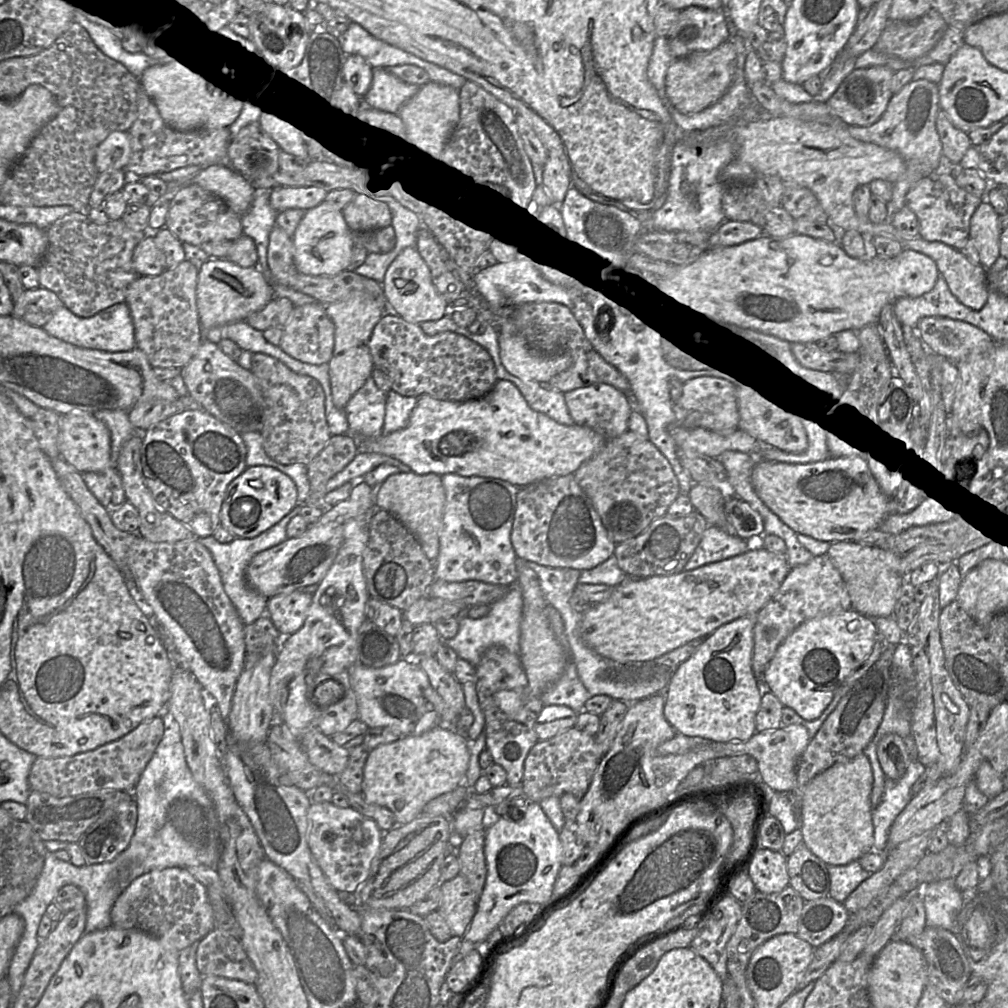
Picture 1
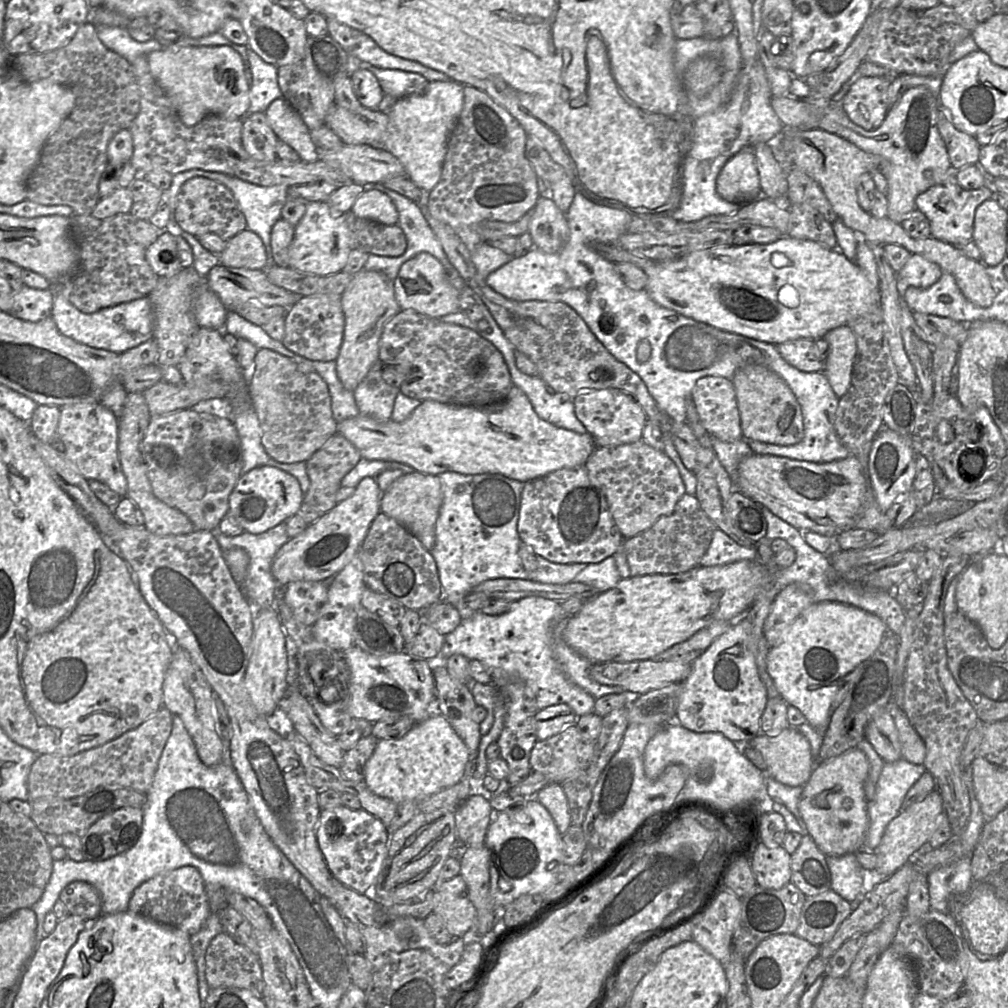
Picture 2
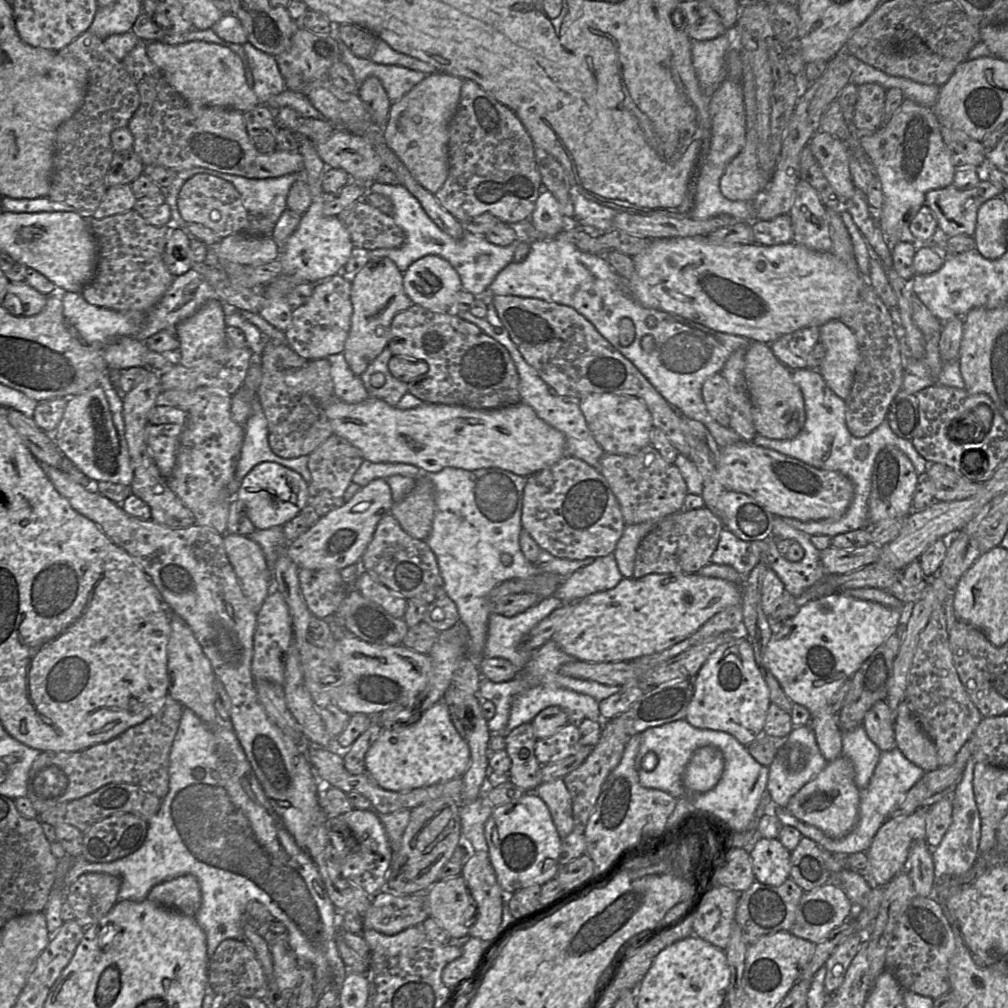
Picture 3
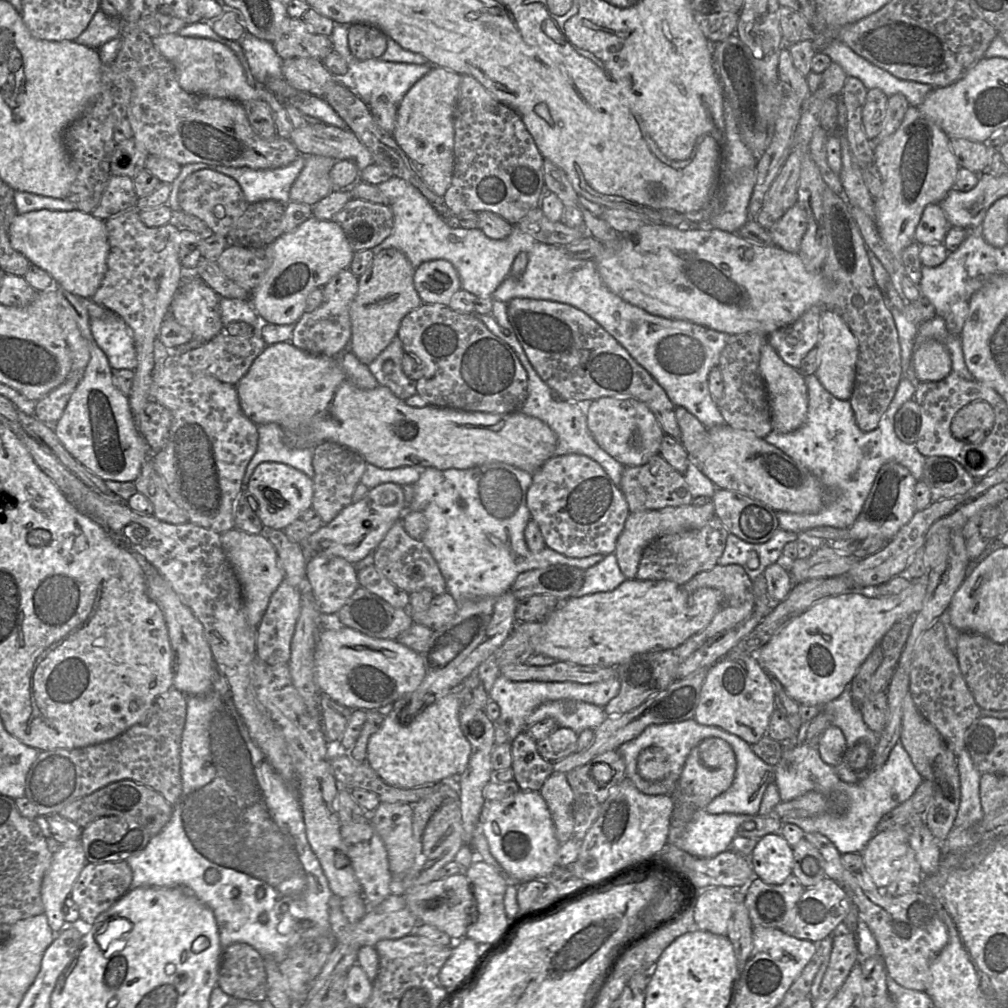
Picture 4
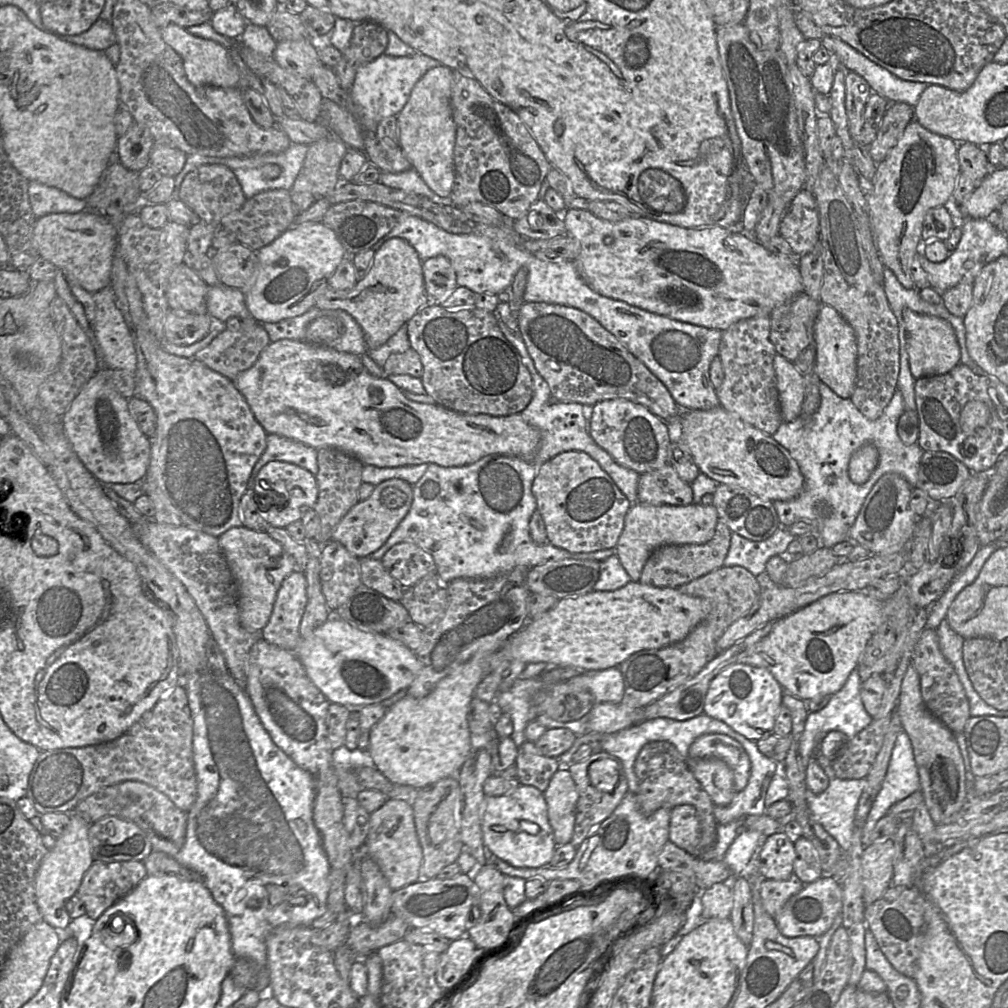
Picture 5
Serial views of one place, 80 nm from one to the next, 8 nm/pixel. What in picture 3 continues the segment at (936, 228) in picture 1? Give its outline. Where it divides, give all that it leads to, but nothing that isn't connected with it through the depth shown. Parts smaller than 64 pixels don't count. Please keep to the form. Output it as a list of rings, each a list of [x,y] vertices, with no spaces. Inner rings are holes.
[[[982,177],[972,189],[960,190],[951,184],[945,188],[929,191],[924,205],[935,214],[938,235],[951,237],[955,235],[973,236],[976,229],[979,207],[989,199],[1001,197],[1005,190]]]

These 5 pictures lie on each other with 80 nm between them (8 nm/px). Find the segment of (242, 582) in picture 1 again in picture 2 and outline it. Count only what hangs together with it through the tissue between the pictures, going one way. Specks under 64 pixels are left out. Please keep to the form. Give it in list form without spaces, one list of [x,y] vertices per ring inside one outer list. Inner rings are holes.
[[[286,521],[260,534],[243,532],[237,536],[226,536],[219,531],[213,532],[223,553],[238,547],[244,549],[249,555],[250,563],[241,587],[253,609],[254,616],[256,612],[274,607],[277,599],[277,582],[272,575],[271,567],[278,550],[290,539],[286,532]]]

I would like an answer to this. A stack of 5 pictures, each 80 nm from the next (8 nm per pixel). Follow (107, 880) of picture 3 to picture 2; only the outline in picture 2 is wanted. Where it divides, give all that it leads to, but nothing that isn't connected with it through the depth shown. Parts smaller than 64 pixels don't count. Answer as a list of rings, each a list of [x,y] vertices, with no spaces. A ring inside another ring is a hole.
[[[71,882],[61,891],[59,900],[66,905],[70,914],[81,917],[87,923],[102,915],[100,893],[87,882]]]

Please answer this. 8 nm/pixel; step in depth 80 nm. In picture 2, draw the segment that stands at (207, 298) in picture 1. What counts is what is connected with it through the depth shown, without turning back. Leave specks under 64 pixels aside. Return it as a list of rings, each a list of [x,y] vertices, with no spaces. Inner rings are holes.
[[[218,264],[210,270],[205,280],[228,310],[234,309],[245,302],[256,302],[261,306],[279,305],[289,308],[303,297],[272,284],[265,271],[261,269],[236,268]]]

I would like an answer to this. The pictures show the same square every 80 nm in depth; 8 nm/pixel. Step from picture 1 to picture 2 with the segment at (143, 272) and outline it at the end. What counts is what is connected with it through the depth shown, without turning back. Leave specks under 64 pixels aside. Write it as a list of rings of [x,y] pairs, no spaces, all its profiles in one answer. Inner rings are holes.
[[[163,231],[146,249],[145,257],[159,277],[174,276],[184,268],[177,250],[176,236],[168,231]]]

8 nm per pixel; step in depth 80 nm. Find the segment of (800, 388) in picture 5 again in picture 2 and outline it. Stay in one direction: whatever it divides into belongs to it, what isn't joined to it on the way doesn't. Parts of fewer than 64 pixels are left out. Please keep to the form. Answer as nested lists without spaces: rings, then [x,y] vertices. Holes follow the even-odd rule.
[[[750,363],[736,372],[732,383],[744,439],[782,446],[794,445],[802,440],[804,429],[801,407],[789,386],[778,374],[764,365]]]

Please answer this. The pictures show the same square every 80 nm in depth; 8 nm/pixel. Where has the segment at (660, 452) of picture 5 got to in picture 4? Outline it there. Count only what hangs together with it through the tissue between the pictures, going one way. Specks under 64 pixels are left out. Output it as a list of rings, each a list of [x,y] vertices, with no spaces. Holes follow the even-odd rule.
[[[601,397],[591,401],[586,415],[587,428],[596,443],[624,467],[646,464],[659,454],[664,432],[654,414],[632,398]]]

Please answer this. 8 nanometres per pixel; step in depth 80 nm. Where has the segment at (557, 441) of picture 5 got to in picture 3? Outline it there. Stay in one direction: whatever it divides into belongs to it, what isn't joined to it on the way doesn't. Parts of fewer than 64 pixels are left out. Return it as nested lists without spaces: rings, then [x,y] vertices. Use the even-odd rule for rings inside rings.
[[[469,311],[458,312],[456,314],[461,319],[476,325],[508,350],[519,375],[519,394],[521,401],[529,405],[540,419],[564,434],[566,440],[564,457],[575,457],[599,471],[599,462],[605,452],[591,434],[585,417],[579,407],[579,400],[560,397],[558,395],[550,395],[549,386],[541,379],[535,369],[524,360],[504,327],[493,327],[485,318],[478,318],[472,315]]]

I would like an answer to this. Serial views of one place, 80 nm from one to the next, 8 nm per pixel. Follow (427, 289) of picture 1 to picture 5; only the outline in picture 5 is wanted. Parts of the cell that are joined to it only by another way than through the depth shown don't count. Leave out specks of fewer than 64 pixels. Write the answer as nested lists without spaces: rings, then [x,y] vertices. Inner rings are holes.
[[[445,256],[424,260],[422,270],[425,291],[432,303],[439,304],[458,286],[455,270]]]

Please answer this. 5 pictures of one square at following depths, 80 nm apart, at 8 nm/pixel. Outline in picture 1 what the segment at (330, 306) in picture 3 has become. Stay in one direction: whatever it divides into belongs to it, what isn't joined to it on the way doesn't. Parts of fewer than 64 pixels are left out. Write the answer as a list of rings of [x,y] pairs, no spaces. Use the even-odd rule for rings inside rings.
[[[319,302],[296,306],[283,327],[280,348],[292,358],[307,364],[328,363],[333,355],[335,326]]]

